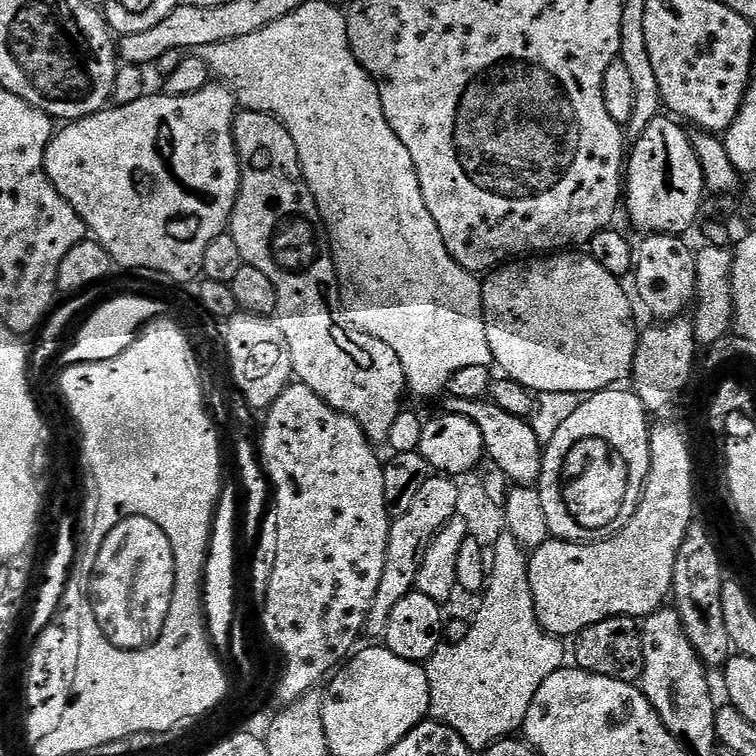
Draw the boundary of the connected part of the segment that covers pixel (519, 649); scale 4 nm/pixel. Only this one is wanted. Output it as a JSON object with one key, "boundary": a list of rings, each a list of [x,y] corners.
{"boundary":[[[505,530],[490,548],[490,555],[494,558],[494,566],[487,573],[487,587],[482,593],[484,601],[480,604],[476,624],[474,620],[462,642],[441,643],[438,651],[426,661],[431,719],[450,726],[450,730],[460,735],[462,742],[466,742],[473,754],[483,754],[491,744],[519,733],[542,682],[546,682],[550,674],[566,664],[564,648],[560,645],[563,643],[545,632],[538,622],[538,614],[534,608],[534,590],[530,588],[529,553],[524,545]]]}

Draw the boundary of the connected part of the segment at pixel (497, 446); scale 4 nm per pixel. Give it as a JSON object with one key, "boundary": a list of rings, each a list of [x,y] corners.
{"boundary":[[[464,402],[459,405],[458,411],[460,415],[471,418],[478,430],[482,430],[487,459],[494,461],[513,485],[532,486],[539,481],[545,445],[540,443],[525,417],[506,414],[506,410],[491,402]]]}

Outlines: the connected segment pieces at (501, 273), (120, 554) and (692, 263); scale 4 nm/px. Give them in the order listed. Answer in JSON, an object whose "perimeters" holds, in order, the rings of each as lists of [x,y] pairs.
{"perimeters":[[[[560,250],[560,251],[564,251],[564,252],[558,253],[557,256],[540,256],[544,254],[536,254],[536,255],[533,255],[531,258],[520,258],[520,259],[517,259],[515,262],[501,263],[499,267],[497,267],[495,270],[492,270],[492,271],[497,270],[497,272],[490,273],[488,276],[488,280],[486,276],[486,279],[483,281],[484,321],[486,322],[486,332],[488,334],[488,337],[490,338],[490,350],[492,351],[492,358],[493,358],[493,361],[495,361],[497,365],[500,363],[500,368],[502,371],[504,371],[501,373],[503,373],[503,375],[507,377],[507,379],[517,380],[517,382],[520,383],[523,388],[529,389],[533,393],[536,393],[536,394],[541,394],[541,393],[550,392],[550,391],[572,391],[572,392],[577,392],[579,394],[591,394],[594,392],[601,392],[601,390],[603,390],[604,388],[611,388],[613,386],[619,385],[621,381],[623,381],[620,379],[622,379],[623,376],[625,379],[625,377],[627,377],[629,373],[631,373],[632,371],[632,363],[634,362],[634,354],[636,353],[636,345],[638,343],[638,327],[636,328],[636,320],[634,317],[632,317],[632,300],[630,297],[627,296],[626,293],[624,293],[624,288],[622,285],[620,285],[623,283],[621,283],[618,277],[612,274],[610,270],[606,268],[606,266],[600,264],[599,261],[597,261],[595,257],[593,257],[591,254],[585,254],[585,256],[583,256],[582,253],[576,252],[580,250]]],[[[131,516],[128,520],[123,520],[120,524],[113,523],[109,527],[109,536],[105,538],[95,553],[96,564],[91,565],[92,581],[94,582],[94,599],[96,600],[96,612],[98,618],[97,625],[102,629],[108,628],[112,624],[112,633],[109,634],[108,640],[116,648],[121,648],[121,653],[137,654],[143,648],[149,648],[156,642],[158,638],[162,638],[162,634],[166,630],[166,618],[170,618],[170,606],[174,598],[174,586],[176,585],[176,559],[174,558],[174,550],[170,546],[170,538],[166,538],[166,534],[162,530],[162,526],[158,526],[154,522],[150,522],[150,518],[142,518],[141,516]]],[[[658,230],[649,233],[641,246],[637,247],[634,260],[634,277],[636,288],[644,300],[646,307],[656,315],[657,319],[675,319],[689,303],[693,303],[697,295],[696,252],[679,233]]]]}

